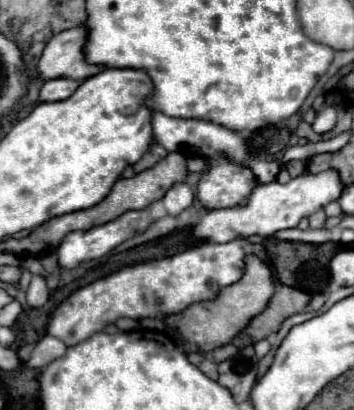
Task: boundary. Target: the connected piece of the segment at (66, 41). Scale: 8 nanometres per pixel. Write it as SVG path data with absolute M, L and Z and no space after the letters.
M82 25L54 35L48 41L36 65L38 77L42 81L50 81L58 77L84 81L104 71L104 67L84 63L84 41L86 41L86 29Z

